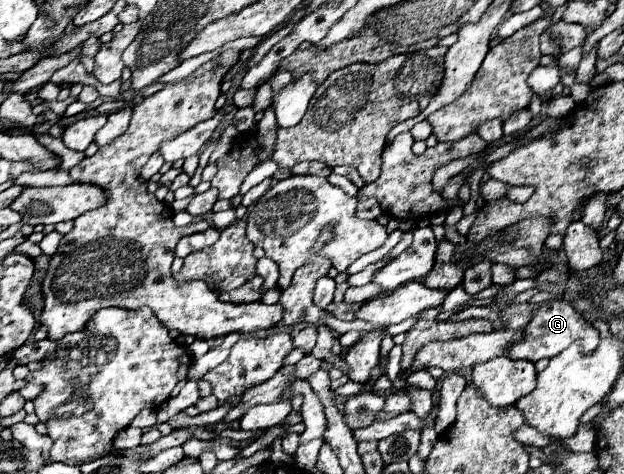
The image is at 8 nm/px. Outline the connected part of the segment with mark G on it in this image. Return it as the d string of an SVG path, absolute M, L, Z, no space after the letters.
M555 301L555 303L543 303L539 311L535 311L531 323L525 327L525 337L523 341L515 343L509 349L509 357L511 359L529 359L533 363L537 363L539 359L551 359L555 355L559 355L565 347L569 347L573 341L581 341L581 351L583 353L593 353L599 345L599 331L587 323L581 313L577 313L573 309L573 305L569 301Z

